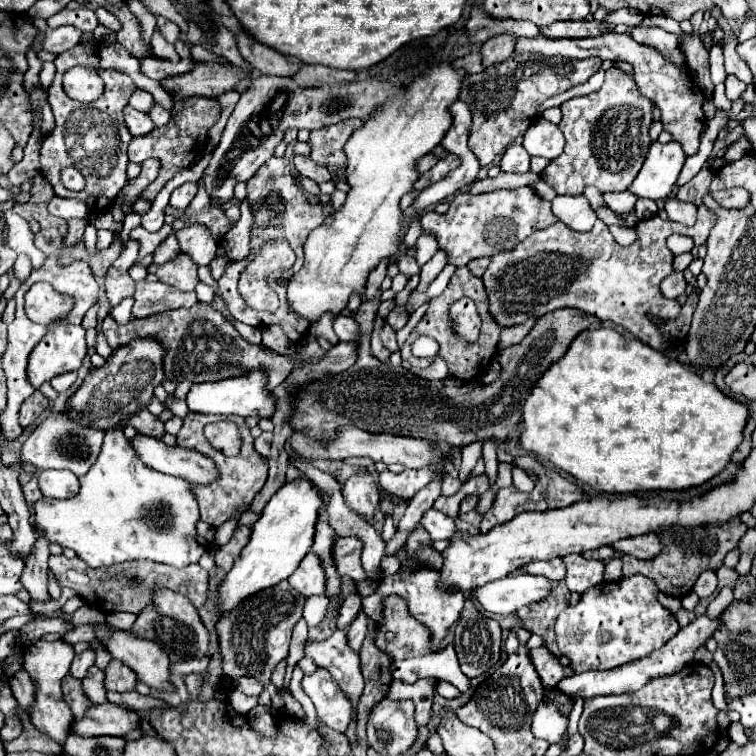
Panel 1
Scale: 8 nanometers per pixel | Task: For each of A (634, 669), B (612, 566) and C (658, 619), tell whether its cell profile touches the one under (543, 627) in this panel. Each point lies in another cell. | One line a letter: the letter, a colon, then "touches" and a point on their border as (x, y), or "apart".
A: apart
B: apart
C: touches (554, 631)

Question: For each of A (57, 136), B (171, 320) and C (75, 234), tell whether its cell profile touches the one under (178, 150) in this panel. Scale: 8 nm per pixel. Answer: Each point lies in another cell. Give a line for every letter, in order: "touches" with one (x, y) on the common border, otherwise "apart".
A: touches (126, 150)
B: apart
C: apart

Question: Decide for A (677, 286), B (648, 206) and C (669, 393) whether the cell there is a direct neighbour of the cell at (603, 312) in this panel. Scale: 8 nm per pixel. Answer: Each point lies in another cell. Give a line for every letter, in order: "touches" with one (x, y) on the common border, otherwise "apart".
A: touches (660, 289)
B: touches (648, 217)
C: touches (650, 346)

